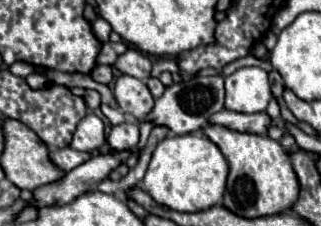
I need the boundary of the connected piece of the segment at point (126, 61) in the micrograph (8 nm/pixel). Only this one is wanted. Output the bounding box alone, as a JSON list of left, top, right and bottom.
[115,48,151,80]

